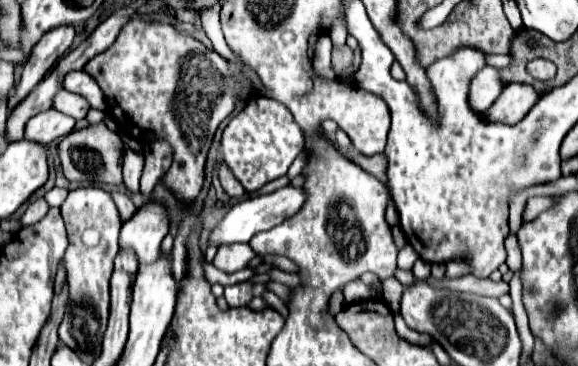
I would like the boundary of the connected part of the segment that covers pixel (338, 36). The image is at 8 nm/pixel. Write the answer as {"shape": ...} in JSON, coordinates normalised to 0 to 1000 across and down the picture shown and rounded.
{"shape":[[[581,57],[578,68],[574,68],[574,79],[571,79],[571,101],[574,101],[574,117],[581,123],[581,128],[592,128],[595,117],[599,117],[599,96],[602,96],[602,85],[599,85],[599,57]]]}

